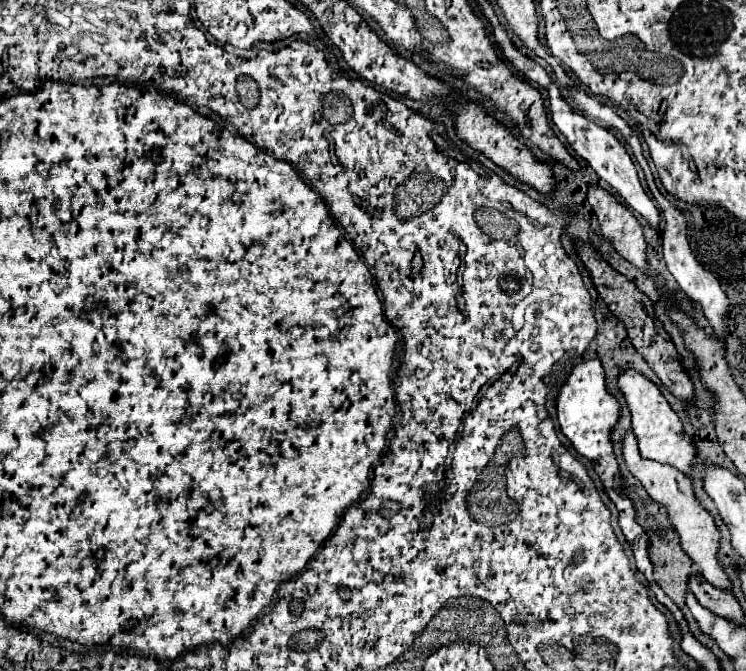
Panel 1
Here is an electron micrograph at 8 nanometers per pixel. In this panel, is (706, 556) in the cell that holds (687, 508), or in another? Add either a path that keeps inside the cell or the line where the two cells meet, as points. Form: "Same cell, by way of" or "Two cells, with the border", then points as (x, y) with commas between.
Same cell, by way of (690, 534)

